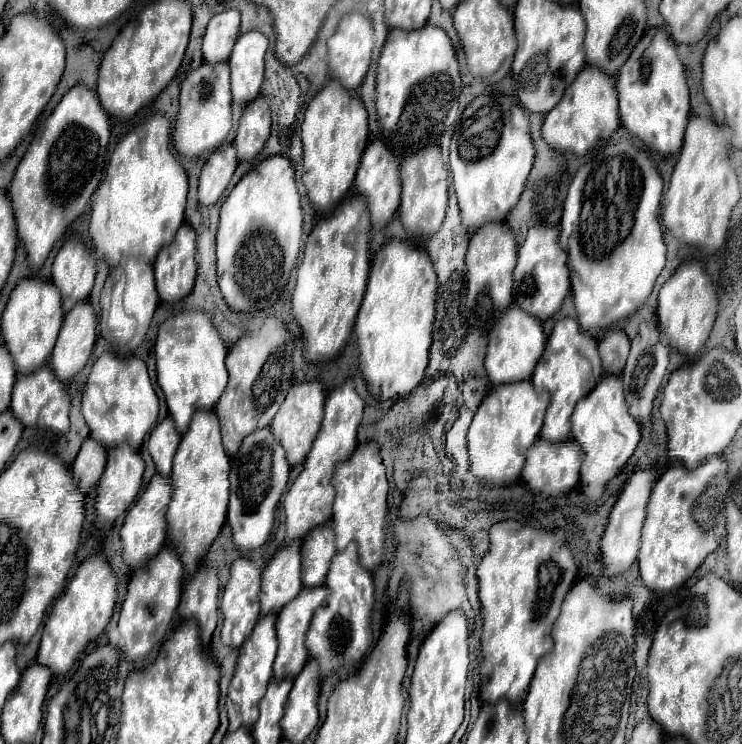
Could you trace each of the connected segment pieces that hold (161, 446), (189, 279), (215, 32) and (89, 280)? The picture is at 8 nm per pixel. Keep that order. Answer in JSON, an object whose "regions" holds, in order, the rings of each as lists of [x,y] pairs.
{"regions":[[[[166,417],[162,423],[154,427],[148,437],[148,453],[156,463],[156,471],[162,477],[168,477],[172,471],[172,457],[180,443],[180,433],[174,429],[174,421]]],[[[182,225],[170,245],[164,245],[154,261],[154,279],[160,301],[176,303],[184,299],[196,279],[196,231]]],[[[228,9],[214,15],[206,27],[202,41],[202,55],[208,63],[228,61],[232,47],[240,35],[240,13],[238,9]]],[[[70,237],[54,257],[52,281],[60,289],[62,307],[70,311],[78,301],[86,301],[96,275],[92,249],[84,247],[76,237]]]]}

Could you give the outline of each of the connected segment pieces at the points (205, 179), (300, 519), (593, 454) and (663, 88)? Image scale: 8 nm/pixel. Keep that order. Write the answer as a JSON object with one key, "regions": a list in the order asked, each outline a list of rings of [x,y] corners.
{"regions":[[[[232,143],[218,147],[210,157],[206,159],[202,173],[200,173],[200,185],[198,185],[198,201],[204,207],[212,207],[224,189],[228,187],[234,171],[236,171],[238,159],[236,149]]],[[[348,379],[336,389],[332,389],[326,397],[324,405],[324,419],[322,427],[316,435],[316,441],[304,461],[302,473],[296,477],[292,483],[290,491],[284,497],[282,509],[286,515],[286,541],[296,541],[306,537],[308,531],[314,527],[328,523],[332,519],[332,501],[334,501],[334,487],[332,487],[332,473],[334,465],[340,461],[346,461],[352,451],[356,449],[356,429],[362,421],[362,411],[364,411],[364,401],[354,389],[354,383]]],[[[606,373],[602,381],[598,381],[598,385],[582,401],[578,401],[572,413],[572,437],[584,451],[580,485],[590,499],[598,499],[602,497],[600,493],[604,485],[624,467],[640,441],[640,427],[630,415],[620,375]]],[[[646,31],[642,41],[638,41],[634,47],[634,53],[628,57],[626,65],[622,65],[618,71],[616,89],[620,101],[620,121],[632,135],[636,135],[660,155],[672,155],[674,151],[680,151],[690,113],[690,99],[684,65],[678,59],[676,43],[666,31]]]]}

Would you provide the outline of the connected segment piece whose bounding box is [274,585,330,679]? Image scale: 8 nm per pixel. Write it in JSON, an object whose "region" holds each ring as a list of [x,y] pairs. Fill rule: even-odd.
{"region":[[[320,585],[318,589],[306,589],[302,587],[302,593],[298,593],[298,597],[294,601],[290,601],[290,605],[286,605],[286,609],[282,609],[278,613],[278,655],[274,661],[274,677],[282,679],[286,675],[298,675],[302,671],[302,667],[308,661],[308,649],[304,645],[306,639],[306,631],[312,623],[312,617],[316,613],[316,609],[330,597],[330,589],[326,585]]]}

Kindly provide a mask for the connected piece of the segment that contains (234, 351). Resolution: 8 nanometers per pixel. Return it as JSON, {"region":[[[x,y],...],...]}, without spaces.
{"region":[[[272,317],[266,319],[258,331],[242,335],[228,351],[226,369],[230,379],[216,403],[216,415],[220,417],[224,449],[228,455],[234,455],[242,439],[254,429],[262,429],[272,423],[292,385],[292,349],[292,333],[282,321]]]}

